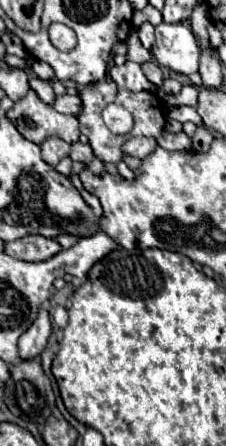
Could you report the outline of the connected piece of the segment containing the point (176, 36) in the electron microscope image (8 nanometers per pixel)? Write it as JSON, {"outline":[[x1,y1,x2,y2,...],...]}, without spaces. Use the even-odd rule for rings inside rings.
{"outline":[[162,22,156,26,156,44,152,46,152,54,158,64,180,74,192,74,198,72,200,52,200,42,188,24]]}

